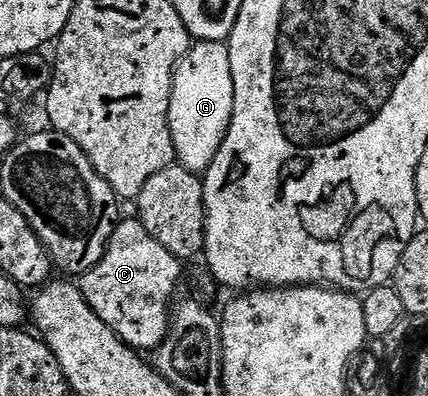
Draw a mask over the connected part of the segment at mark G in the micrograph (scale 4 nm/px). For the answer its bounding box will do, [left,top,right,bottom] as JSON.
[168,38,236,173]

